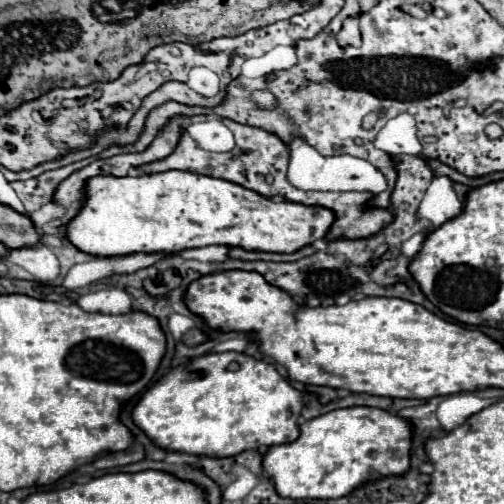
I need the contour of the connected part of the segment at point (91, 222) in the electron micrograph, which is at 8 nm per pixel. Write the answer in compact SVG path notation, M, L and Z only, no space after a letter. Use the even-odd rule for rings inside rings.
M164 171L140 177L96 175L86 181L84 203L78 215L64 227L64 237L78 251L94 257L136 253L172 255L206 245L294 253L322 239L332 221L334 213L324 207L268 199L242 185L188 171Z

